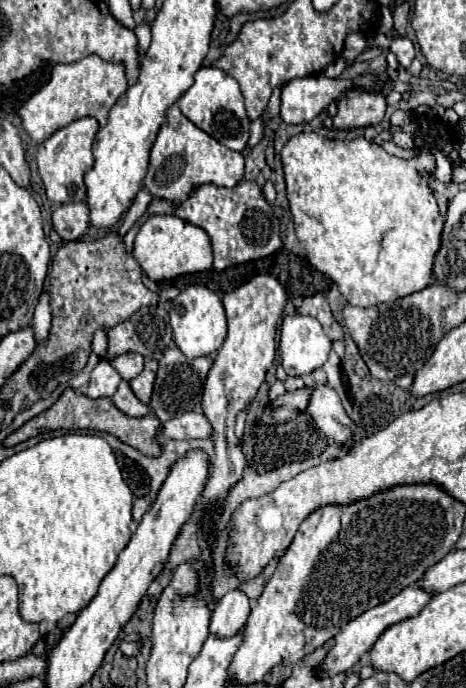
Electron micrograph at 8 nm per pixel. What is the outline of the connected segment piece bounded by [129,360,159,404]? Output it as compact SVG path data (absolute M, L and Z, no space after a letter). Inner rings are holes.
M147 360L147 362L145 362L145 370L143 370L135 380L129 382L129 384L131 384L131 390L135 392L135 396L137 396L143 404L149 404L149 402L151 402L157 368L159 368L159 362L157 362L157 360Z

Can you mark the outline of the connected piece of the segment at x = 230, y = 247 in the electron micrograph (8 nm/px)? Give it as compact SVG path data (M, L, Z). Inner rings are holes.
M241 180L235 188L217 188L213 184L203 184L203 186L193 188L191 194L187 196L187 200L177 202L175 208L173 208L171 200L153 198L147 212L133 224L133 228L123 238L125 246L127 246L127 252L131 252L135 234L141 228L141 224L147 218L151 218L153 214L175 214L175 216L203 228L211 238L213 270L217 270L217 272L221 272L229 266L235 266L235 264L265 258L265 256L273 254L277 250L277 246L281 246L279 220L273 216L271 206L265 200L265 196L263 196L261 188L257 186L257 182Z

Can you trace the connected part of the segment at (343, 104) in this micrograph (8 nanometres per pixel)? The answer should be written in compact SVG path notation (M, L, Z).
M353 90L347 98L339 100L339 112L333 118L333 128L353 130L375 126L383 122L385 116L385 96L381 92L361 92Z

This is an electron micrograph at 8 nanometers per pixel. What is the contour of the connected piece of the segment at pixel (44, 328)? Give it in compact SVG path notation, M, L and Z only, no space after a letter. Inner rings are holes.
M43 290L35 308L35 316L33 316L33 328L35 328L35 338L37 342L43 340L43 336L47 336L49 332L49 324L51 324L51 312L49 312L49 292Z

